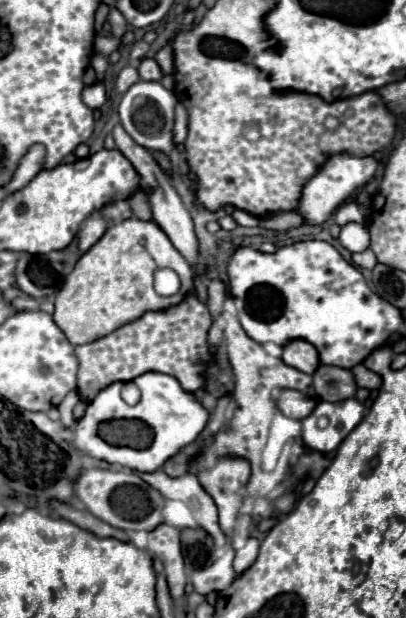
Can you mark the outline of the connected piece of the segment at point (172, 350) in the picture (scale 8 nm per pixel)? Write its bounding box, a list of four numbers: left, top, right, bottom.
[74,292,212,402]

